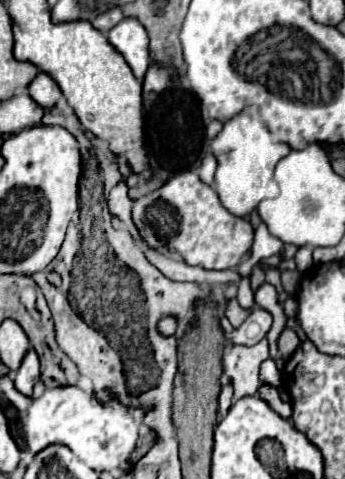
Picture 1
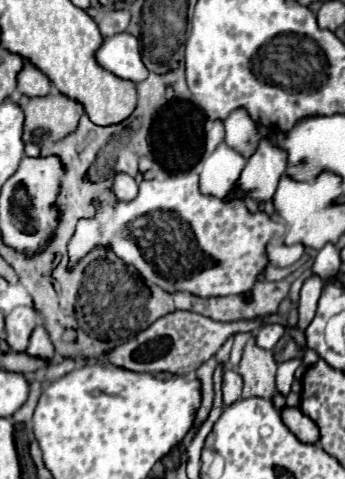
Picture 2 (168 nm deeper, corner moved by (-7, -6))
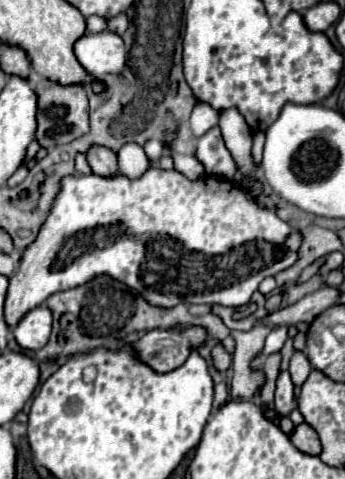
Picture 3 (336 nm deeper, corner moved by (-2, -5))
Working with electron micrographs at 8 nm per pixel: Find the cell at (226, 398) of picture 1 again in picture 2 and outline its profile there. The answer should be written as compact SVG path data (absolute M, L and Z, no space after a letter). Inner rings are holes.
M224 370L224 376L222 376L222 398L224 398L224 404L230 406L234 404L242 394L242 378L234 372L234 370Z

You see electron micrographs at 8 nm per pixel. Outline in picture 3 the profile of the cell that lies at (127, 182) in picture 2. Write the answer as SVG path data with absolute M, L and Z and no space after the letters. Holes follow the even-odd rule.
M91 147L91 151L87 153L87 161L89 161L93 173L99 177L119 175L117 155L113 151L107 151L105 147Z

